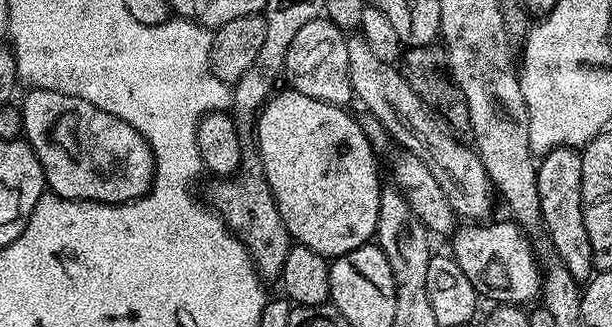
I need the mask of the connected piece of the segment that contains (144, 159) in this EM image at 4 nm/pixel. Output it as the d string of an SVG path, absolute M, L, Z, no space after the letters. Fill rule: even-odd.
M34 90L29 96L29 111L27 107L27 114L24 116L24 138L27 140L30 147L33 148L35 154L39 157L41 168L45 171L45 181L50 192L54 191L57 195L62 195L62 200L65 201L81 201L77 199L89 199L85 201L96 201L101 205L120 205L130 201L136 201L145 198L149 194L153 186L153 177L155 174L155 160L153 158L153 151L149 144L145 142L137 130L135 130L127 121L123 121L119 117L115 117L111 113L107 113L103 109L99 109L94 104L89 104L87 100L81 100L79 97L67 96L59 92L49 92ZM93 178L97 179L114 179L117 182L117 187L85 187L85 183L89 183Z

